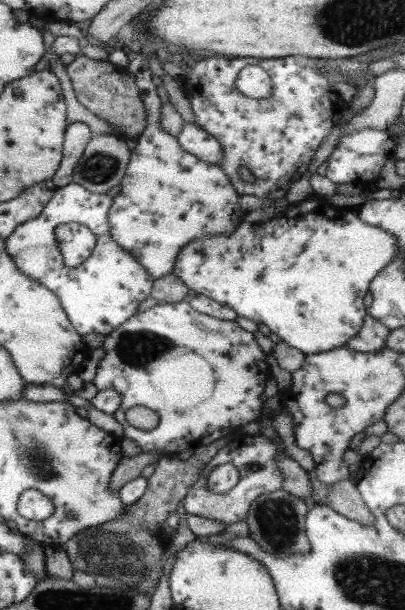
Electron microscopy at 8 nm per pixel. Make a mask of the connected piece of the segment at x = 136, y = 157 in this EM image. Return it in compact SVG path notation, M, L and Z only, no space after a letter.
M127 50L126 54L129 59L127 70L135 77L147 118L145 128L137 138L136 147L130 151L129 165L119 184L120 193L112 198L108 224L110 224L112 239L136 261L139 261L154 280L158 280L160 277L173 273L176 256L185 245L203 237L219 235L219 233L230 235L236 230L236 225L240 224L246 212L241 209L238 202L240 195L234 191L228 181L228 175L218 165L201 161L190 152L184 151L177 137L162 129L160 114L163 101L152 82L153 74L148 66L149 57L142 52L131 50Z

